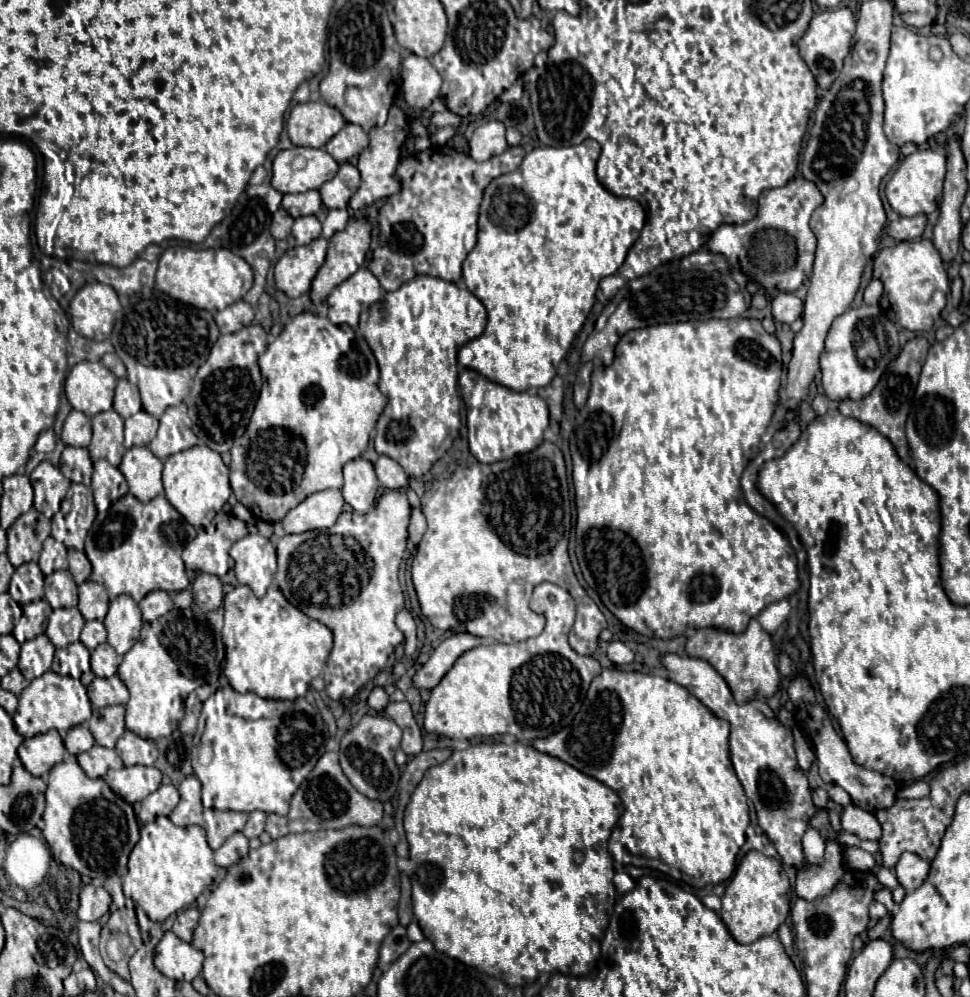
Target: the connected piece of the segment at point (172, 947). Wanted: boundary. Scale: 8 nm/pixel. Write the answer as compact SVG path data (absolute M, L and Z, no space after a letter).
M167 931L155 949L155 967L169 979L193 981L201 973L203 953Z

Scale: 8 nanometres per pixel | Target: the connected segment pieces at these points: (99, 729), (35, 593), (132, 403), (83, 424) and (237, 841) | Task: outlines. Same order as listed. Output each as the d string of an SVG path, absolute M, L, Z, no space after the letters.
M109 705L103 709L93 709L93 717L89 719L89 731L95 737L95 743L113 749L117 739L125 731L125 709L123 705Z
M23 563L16 569L9 585L9 594L23 611L25 605L44 598L44 575L38 563Z
M125 377L117 381L117 389L115 389L115 401L113 401L113 409L123 417L131 417L137 411L141 411L141 397L135 385L131 385Z
M71 411L65 419L61 441L73 447L87 447L91 443L91 419L81 411Z
M235 833L215 851L215 863L219 867L229 867L235 861L239 861L241 857L245 857L247 851L249 851L247 837L243 833Z

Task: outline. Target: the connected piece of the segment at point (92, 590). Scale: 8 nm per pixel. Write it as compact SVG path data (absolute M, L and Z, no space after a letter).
M85 581L79 585L79 611L87 621L89 619L103 621L107 615L107 607L109 599L103 585L93 581Z

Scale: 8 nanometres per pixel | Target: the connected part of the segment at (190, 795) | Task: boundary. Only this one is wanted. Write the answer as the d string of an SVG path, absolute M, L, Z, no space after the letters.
M193 775L191 777L185 777L179 785L179 795L181 795L181 801L179 805L175 807L175 811L169 815L169 819L179 825L179 827L187 827L187 825L209 825L207 829L204 829L207 836L207 831L221 831L221 815L225 815L225 811L231 810L219 810L215 808L205 808L201 801L201 782L199 779L195 779Z

